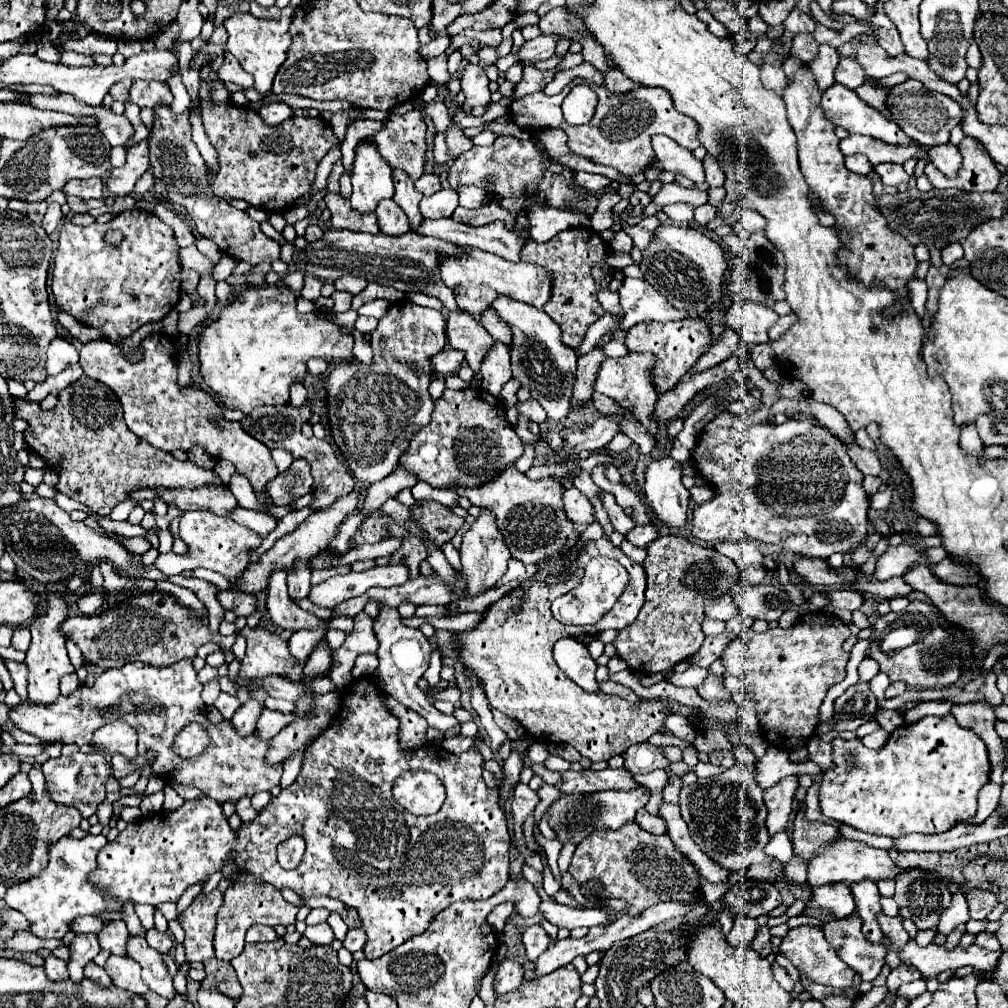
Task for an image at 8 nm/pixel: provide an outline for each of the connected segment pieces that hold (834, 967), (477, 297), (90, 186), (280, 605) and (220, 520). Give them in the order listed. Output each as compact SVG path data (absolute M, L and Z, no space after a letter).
M797 927L787 933L787 937L781 941L779 951L801 971L801 977L807 981L815 981L821 985L831 985L831 987L849 987L853 981L853 969L841 961L835 953L835 949L827 943L823 931L819 927Z
M465 247L465 255L459 257L443 257L439 261L441 281L453 289L457 305L471 313L471 317L481 324L481 313L489 307L491 301L499 295L511 295L517 301L529 303L537 309L545 305L551 297L551 277L541 267L531 267L529 263L513 263L499 255L481 251L477 247Z
M73 179L63 187L65 193L81 197L81 199L101 199L103 197L103 181L101 179Z
M279 569L273 571L267 583L267 609L271 615L271 621L279 625L281 629L311 629L321 627L323 619L313 617L311 613L299 609L293 601L289 601L287 595L287 571Z
M205 511L183 513L179 521L179 537L183 537L183 541L187 543L187 553L179 557L173 557L173 553L159 555L153 563L155 569L159 569L165 577L181 575L185 571L195 571L197 567L203 567L203 569L211 569L233 579L247 569L251 553L261 545L261 537L255 531L243 525L237 525L229 517L219 517Z

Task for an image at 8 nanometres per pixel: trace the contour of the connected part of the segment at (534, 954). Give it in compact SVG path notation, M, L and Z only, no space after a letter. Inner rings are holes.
M531 925L531 927L527 927L527 929L523 931L523 935L521 935L521 941L523 941L525 951L527 951L527 957L529 957L531 961L535 961L535 959L543 953L543 949L547 949L549 943L551 943L549 935L545 933L545 929L543 929L541 925Z

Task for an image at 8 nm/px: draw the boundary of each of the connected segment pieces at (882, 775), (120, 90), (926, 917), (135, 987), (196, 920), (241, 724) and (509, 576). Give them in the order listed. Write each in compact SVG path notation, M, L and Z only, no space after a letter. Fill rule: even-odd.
M927 715L913 725L901 725L895 729L887 745L879 751L867 749L861 739L833 739L833 767L823 773L819 785L819 805L825 817L831 817L839 823L851 825L853 829L901 837L909 833L941 833L951 829L959 819L971 819L977 813L977 793L989 781L989 757L987 747L979 735L971 729L957 725L955 717ZM853 753L857 759L855 769L847 769L845 755Z
M123 79L115 83L111 87L109 93L111 94L114 100L127 103L129 99L129 89L132 83L133 83L133 80L131 79Z
M905 869L901 873L897 873L895 877L897 885L895 885L895 903L899 905L899 915L903 919L911 919L917 929L931 929L939 923L939 915L949 907L951 903L951 891L949 885L937 877L937 873L933 871L925 871L925 869Z
M111 955L105 963L105 971L109 973L115 987L133 991L137 995L145 995L149 987L141 979L141 967L129 957L115 957Z
M213 889L211 893L197 895L193 903L179 913L177 921L185 929L185 955L187 961L207 961L215 957L213 953L213 937L215 937L215 919L217 911L223 903L223 893Z
M249 699L245 701L237 711L235 715L231 717L231 723L235 727L235 731L241 735L241 737L249 737L251 731L255 731L255 721L261 713L261 705L255 701L255 699Z
M509 559L507 561L507 573L503 575L503 579L495 585L495 587L501 587L501 585L505 585L505 583L509 583L509 581L515 581L515 579L525 579L527 577L527 567L523 565L523 563L519 563L517 559Z

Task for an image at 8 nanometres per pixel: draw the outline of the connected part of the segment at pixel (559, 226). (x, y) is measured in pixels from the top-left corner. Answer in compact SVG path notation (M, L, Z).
M535 203L527 211L529 217L529 231L531 239L545 243L559 231L565 231L567 227L579 227L579 225L589 225L589 217L581 213L571 213L563 211L557 207L549 207L543 203Z

